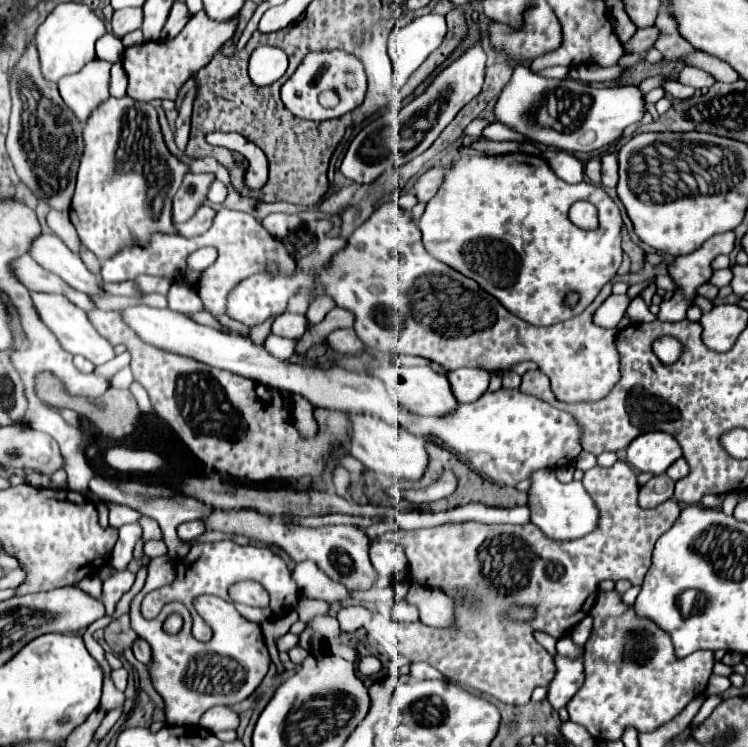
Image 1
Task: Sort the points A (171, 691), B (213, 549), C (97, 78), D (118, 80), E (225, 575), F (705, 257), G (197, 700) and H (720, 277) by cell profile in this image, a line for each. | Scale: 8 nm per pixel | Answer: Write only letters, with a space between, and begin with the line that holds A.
A G
B E
C
D
F
H

